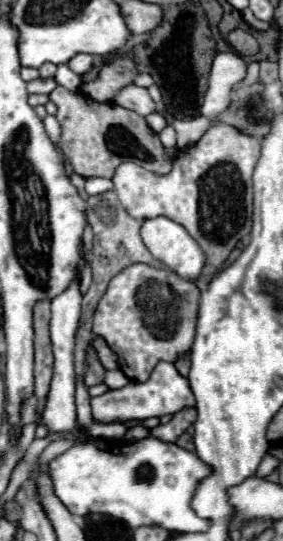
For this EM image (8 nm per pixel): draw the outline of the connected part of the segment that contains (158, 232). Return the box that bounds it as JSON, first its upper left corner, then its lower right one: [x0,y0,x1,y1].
[141,217,205,281]

